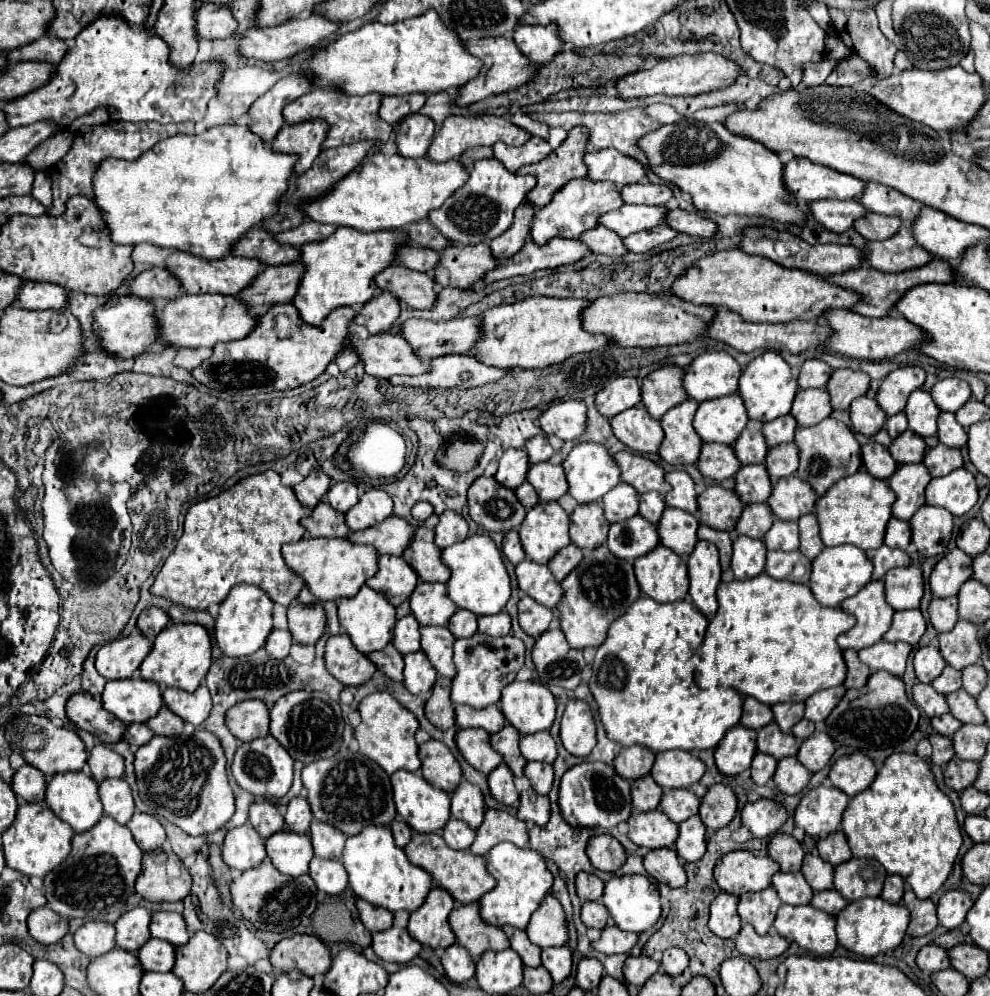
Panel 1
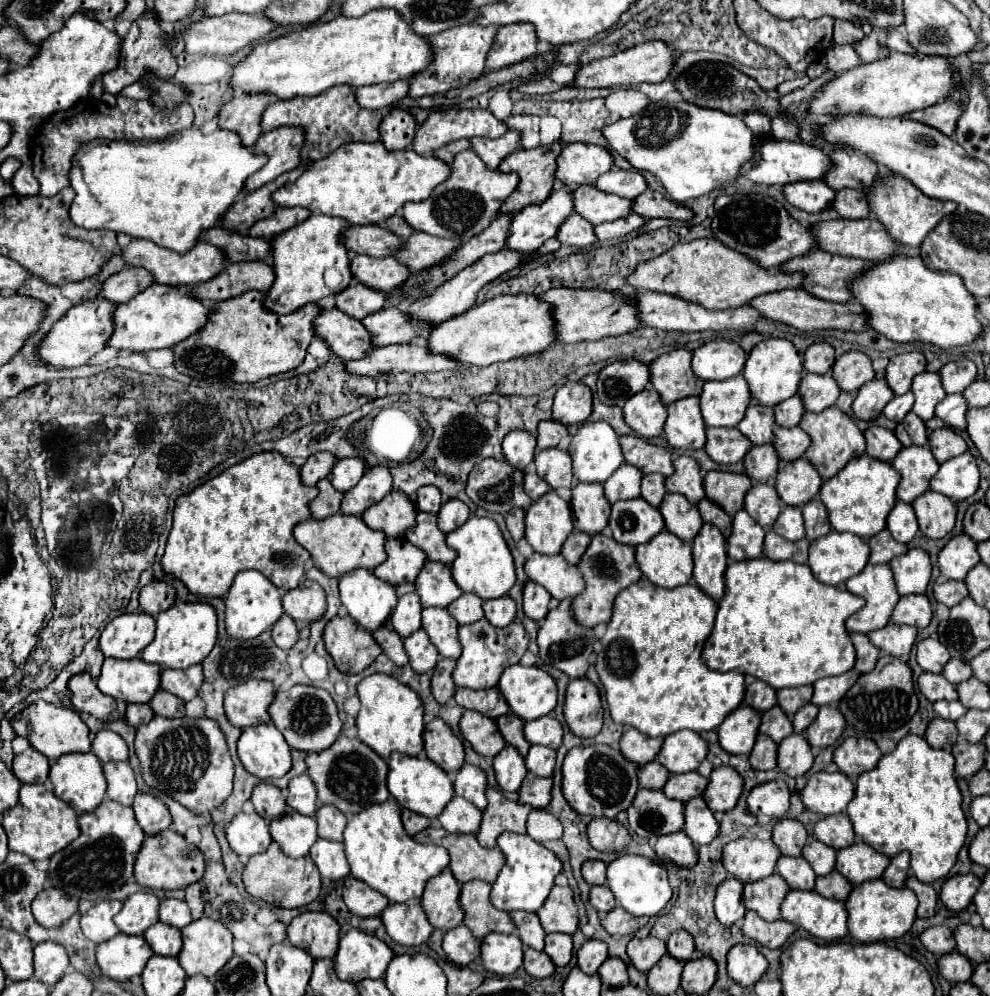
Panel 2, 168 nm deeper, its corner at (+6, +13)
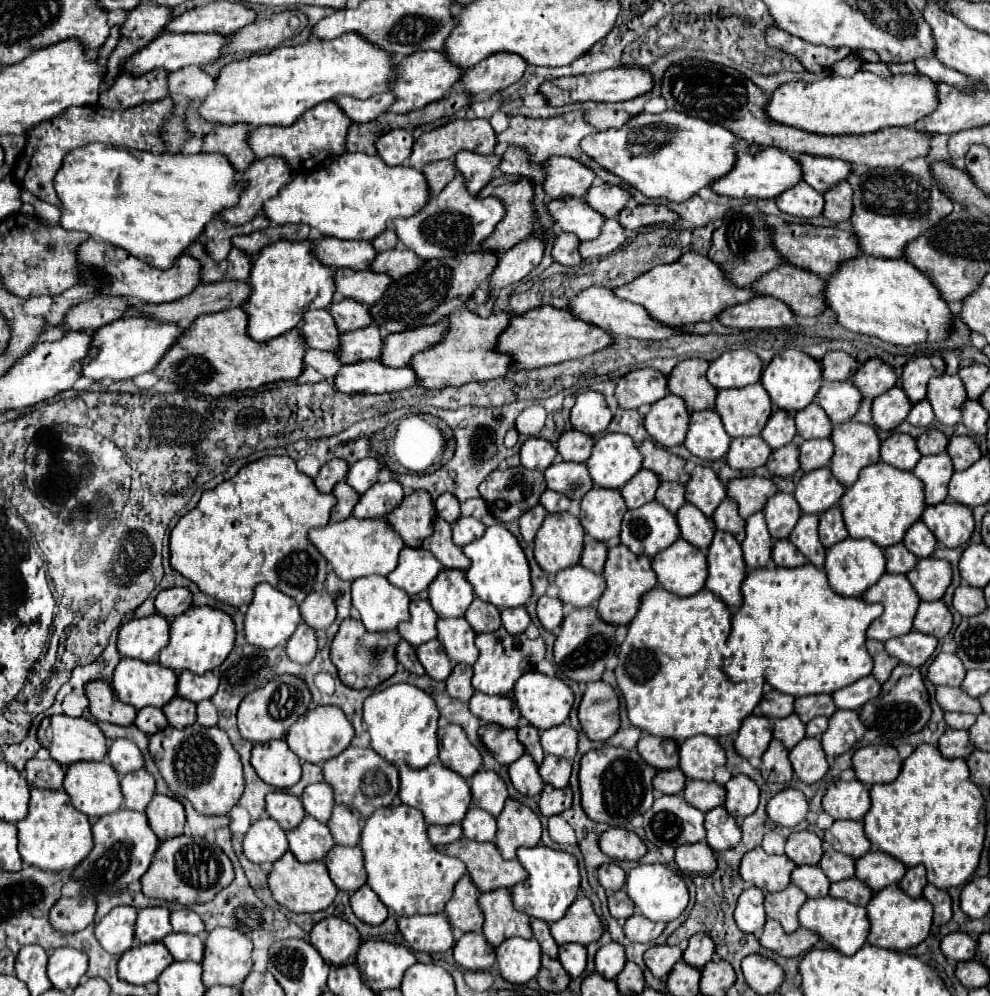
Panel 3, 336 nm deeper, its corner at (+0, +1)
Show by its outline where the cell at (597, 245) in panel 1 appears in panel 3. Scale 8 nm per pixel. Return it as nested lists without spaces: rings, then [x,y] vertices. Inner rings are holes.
[[[571,232],[559,234],[553,242],[553,260],[559,264],[565,264],[565,266],[579,264],[581,262],[579,244],[581,244],[581,240],[577,236],[573,236]]]

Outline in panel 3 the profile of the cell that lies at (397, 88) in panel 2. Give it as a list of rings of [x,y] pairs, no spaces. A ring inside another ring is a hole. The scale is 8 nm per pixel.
[[[385,92],[381,96],[371,96],[367,100],[353,100],[349,96],[339,96],[335,102],[343,108],[347,116],[351,116],[353,122],[371,122],[373,118],[377,118],[379,114],[387,112],[393,106],[395,96],[391,92]]]

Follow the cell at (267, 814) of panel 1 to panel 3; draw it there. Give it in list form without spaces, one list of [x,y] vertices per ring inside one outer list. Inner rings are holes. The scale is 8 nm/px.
[[[271,792],[265,798],[265,812],[283,828],[293,830],[299,826],[299,822],[305,816],[303,804],[297,796],[291,796],[287,792]]]

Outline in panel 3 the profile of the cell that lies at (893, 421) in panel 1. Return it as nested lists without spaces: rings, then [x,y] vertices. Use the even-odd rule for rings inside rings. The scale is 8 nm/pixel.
[[[921,400],[917,404],[913,404],[909,416],[907,416],[907,422],[913,424],[913,426],[921,426],[921,428],[927,428],[931,422],[933,422],[933,410],[931,410],[931,404],[927,400]]]

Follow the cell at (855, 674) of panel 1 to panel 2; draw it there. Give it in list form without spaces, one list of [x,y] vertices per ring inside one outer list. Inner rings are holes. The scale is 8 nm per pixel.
[[[853,632],[851,634],[851,640],[855,644],[855,650],[857,650],[857,662],[855,662],[855,670],[859,672],[871,672],[877,664],[877,658],[879,658],[879,648],[875,648],[867,634],[859,634],[859,632]]]

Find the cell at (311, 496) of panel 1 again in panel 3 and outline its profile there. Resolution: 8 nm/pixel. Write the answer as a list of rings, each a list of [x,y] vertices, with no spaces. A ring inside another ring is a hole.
[[[329,460],[321,466],[319,474],[313,478],[319,492],[331,492],[333,486],[347,476],[347,464],[343,460]]]

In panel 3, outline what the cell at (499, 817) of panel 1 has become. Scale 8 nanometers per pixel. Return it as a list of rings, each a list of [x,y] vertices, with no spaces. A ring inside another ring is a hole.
[[[507,798],[503,812],[497,816],[497,840],[495,840],[495,846],[497,846],[499,854],[501,854],[501,858],[511,860],[511,858],[515,858],[517,848],[535,846],[539,840],[541,840],[541,820],[539,820],[539,816],[533,810],[529,810],[525,804]]]

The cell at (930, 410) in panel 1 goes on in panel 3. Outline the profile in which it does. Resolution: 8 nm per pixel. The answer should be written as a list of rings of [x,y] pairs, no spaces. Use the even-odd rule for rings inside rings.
[[[937,376],[927,384],[927,400],[935,412],[935,420],[943,426],[955,426],[961,420],[961,404],[967,400],[959,376]]]

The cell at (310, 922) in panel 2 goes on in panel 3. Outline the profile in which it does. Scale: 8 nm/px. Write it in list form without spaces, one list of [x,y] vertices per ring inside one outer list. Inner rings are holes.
[[[333,916],[313,926],[309,932],[309,944],[313,944],[329,966],[347,966],[353,964],[361,938],[355,926]]]

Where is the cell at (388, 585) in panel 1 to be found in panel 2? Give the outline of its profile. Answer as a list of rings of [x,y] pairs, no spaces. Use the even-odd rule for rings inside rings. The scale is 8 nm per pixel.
[[[389,538],[385,550],[389,558],[375,568],[375,576],[383,578],[393,586],[399,586],[403,582],[415,582],[427,560],[425,552],[421,548],[415,548],[405,538]]]

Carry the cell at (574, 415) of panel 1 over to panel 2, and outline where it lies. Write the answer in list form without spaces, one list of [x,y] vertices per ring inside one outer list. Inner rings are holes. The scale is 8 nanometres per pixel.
[[[567,382],[555,394],[553,418],[561,424],[579,424],[579,422],[585,422],[591,414],[593,394],[591,394],[589,386],[583,384],[583,396],[581,398],[575,398],[571,394],[573,386],[575,386],[575,382]]]

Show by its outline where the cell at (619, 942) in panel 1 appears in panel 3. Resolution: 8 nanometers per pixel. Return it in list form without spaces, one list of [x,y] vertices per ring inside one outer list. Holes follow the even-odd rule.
[[[633,914],[631,918],[627,918],[623,932],[631,942],[649,944],[663,932],[663,928],[665,928],[665,924],[661,924],[661,922],[651,922],[651,920],[645,920],[645,916],[641,916],[641,914]]]

